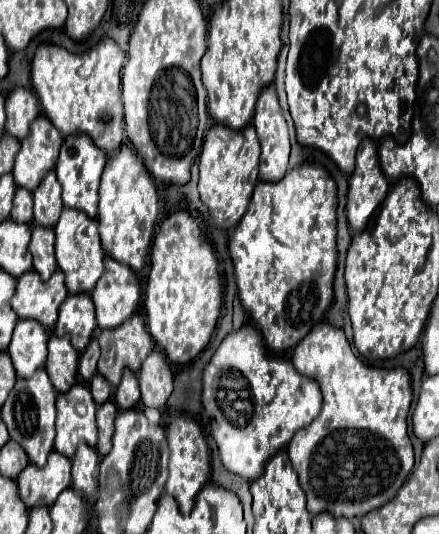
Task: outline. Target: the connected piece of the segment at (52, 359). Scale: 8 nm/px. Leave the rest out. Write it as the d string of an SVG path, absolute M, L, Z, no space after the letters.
M50 336L46 370L56 392L66 392L76 382L78 356L80 354L74 352L74 346L70 344L70 340L66 340L66 336Z

